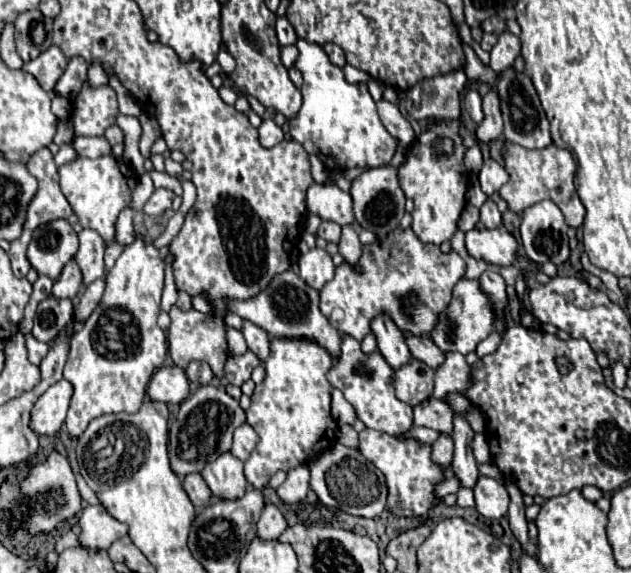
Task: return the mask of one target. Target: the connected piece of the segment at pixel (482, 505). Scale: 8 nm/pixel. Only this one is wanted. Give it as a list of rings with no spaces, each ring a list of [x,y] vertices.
[[[479,476],[475,484],[475,506],[485,518],[503,518],[509,508],[509,494],[499,480]]]

